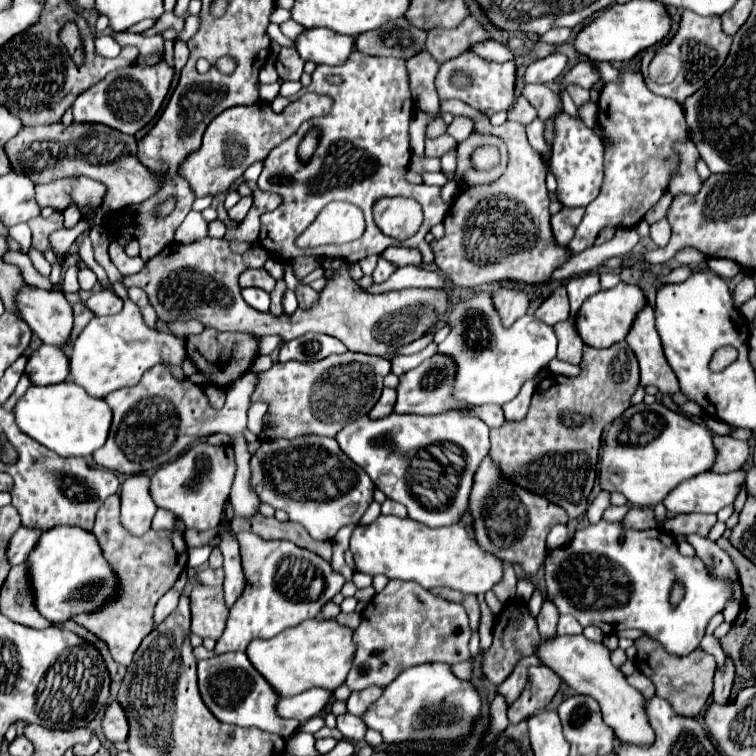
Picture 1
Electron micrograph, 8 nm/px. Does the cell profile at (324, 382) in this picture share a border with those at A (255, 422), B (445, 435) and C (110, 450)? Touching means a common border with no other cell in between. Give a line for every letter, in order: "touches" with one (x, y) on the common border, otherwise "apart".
A: touches (263, 403)
B: touches (348, 423)
C: touches (255, 388)

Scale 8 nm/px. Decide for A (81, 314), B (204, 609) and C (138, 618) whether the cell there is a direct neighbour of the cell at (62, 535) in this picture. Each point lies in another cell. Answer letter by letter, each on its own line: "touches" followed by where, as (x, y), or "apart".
A: apart
B: apart
C: touches (115, 573)

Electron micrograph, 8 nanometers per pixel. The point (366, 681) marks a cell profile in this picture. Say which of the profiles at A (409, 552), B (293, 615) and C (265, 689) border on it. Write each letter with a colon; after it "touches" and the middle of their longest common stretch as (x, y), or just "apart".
A: touches (413, 581)
B: apart
C: apart

